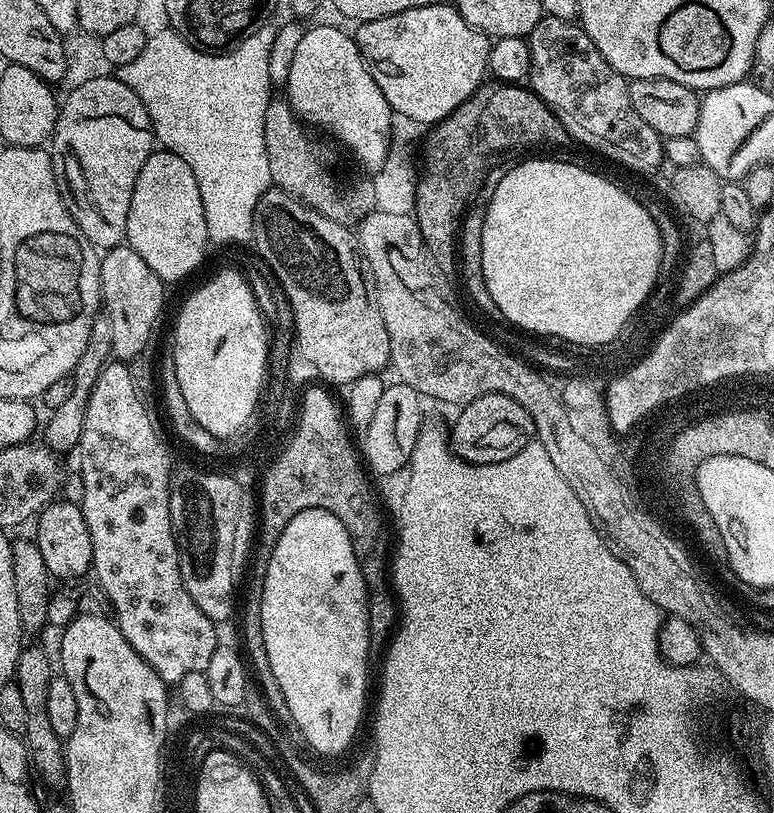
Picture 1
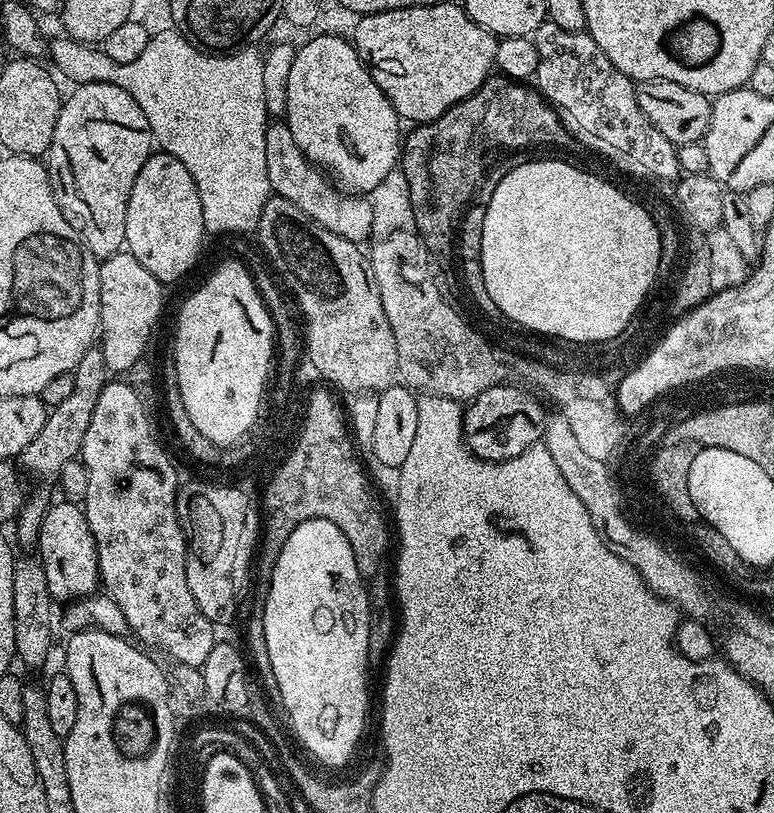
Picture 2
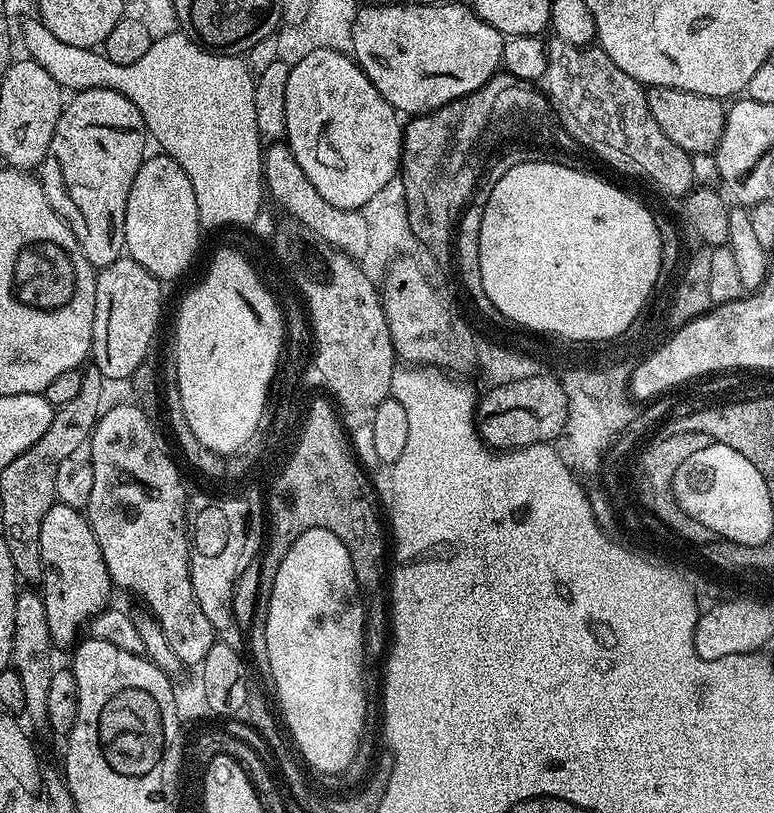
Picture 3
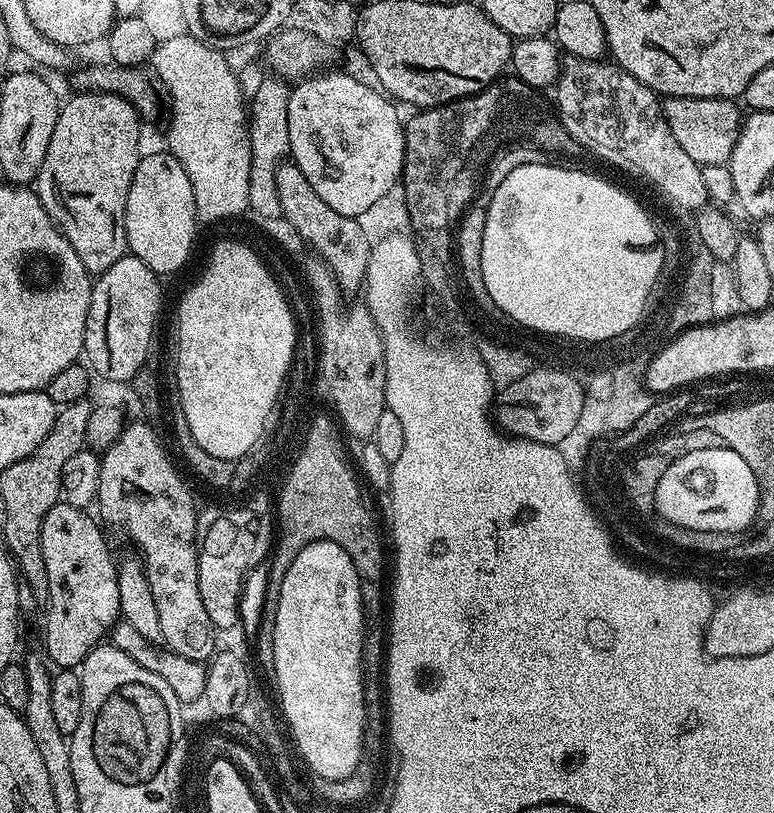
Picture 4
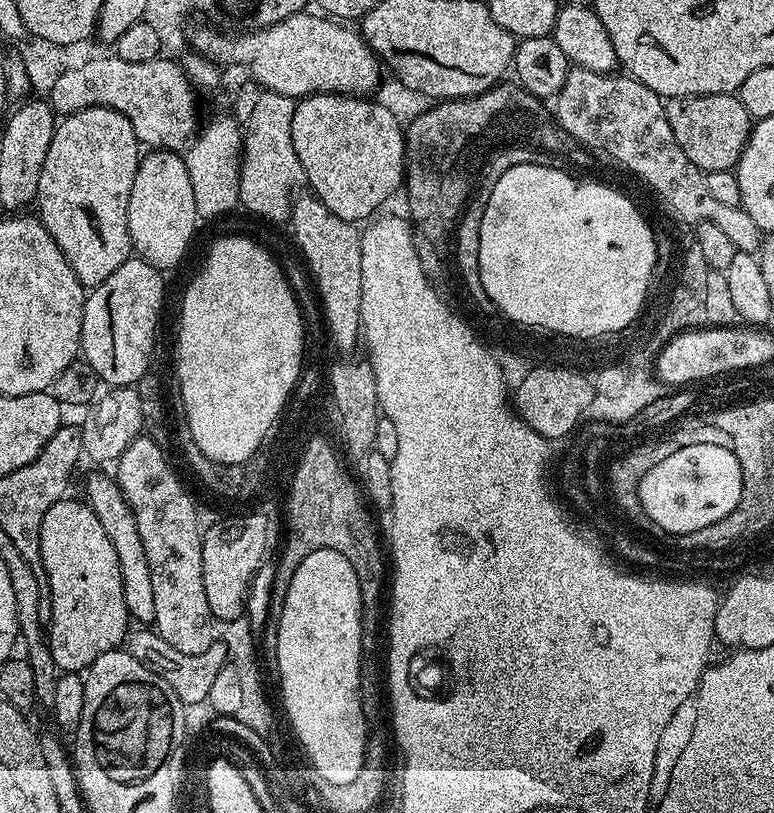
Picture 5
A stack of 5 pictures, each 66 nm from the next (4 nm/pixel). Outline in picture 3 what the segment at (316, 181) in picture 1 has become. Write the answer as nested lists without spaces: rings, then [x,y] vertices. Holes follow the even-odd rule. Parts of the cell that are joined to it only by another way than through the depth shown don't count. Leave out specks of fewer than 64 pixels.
[[[271,143],[262,154],[264,162],[265,187],[269,197],[277,198],[281,208],[288,216],[305,225],[312,233],[318,234],[328,244],[340,249],[353,259],[361,259],[368,248],[366,218],[361,211],[330,205],[326,198],[318,193],[314,184],[306,177],[298,165],[293,152],[285,143]]]

